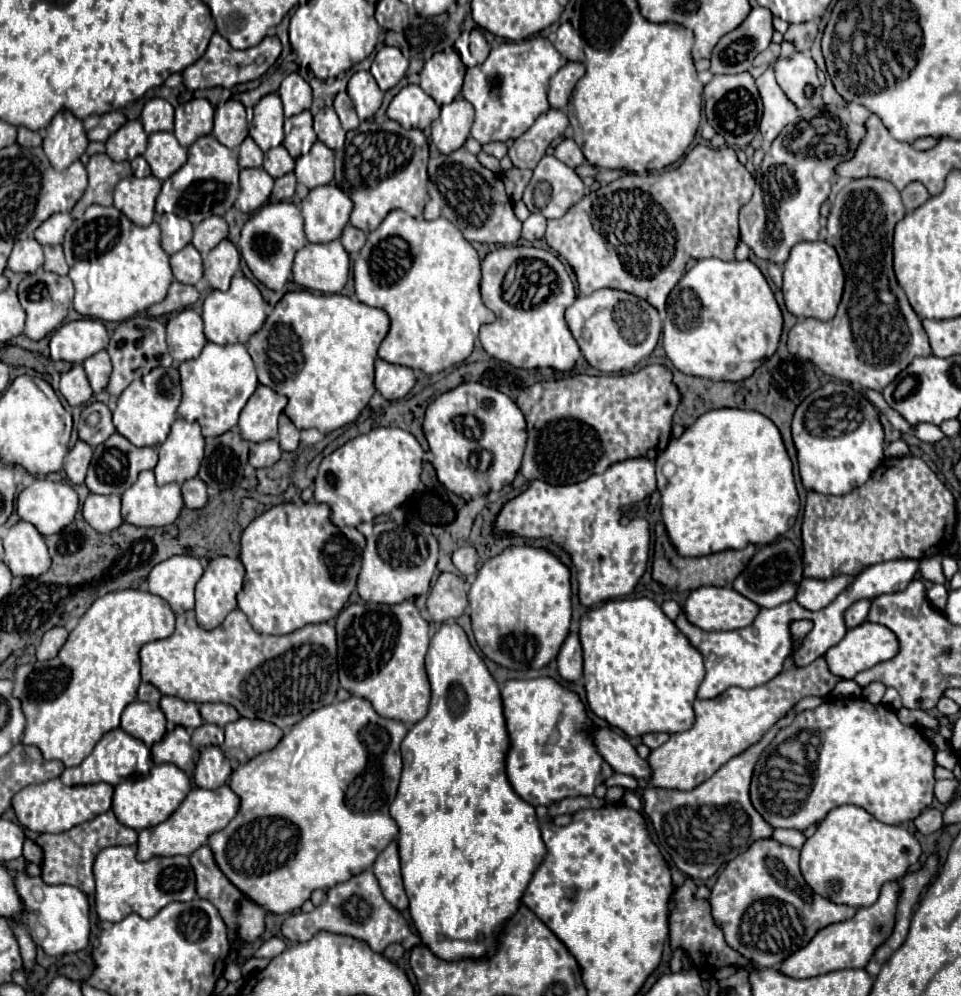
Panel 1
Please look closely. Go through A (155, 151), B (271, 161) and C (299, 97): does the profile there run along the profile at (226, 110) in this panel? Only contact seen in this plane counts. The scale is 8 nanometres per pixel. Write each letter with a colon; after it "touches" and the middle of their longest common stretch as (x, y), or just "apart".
A: apart
B: apart
C: apart

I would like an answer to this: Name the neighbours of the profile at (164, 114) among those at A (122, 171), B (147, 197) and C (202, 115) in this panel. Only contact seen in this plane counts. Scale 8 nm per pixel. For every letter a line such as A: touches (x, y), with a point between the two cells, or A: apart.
A: apart
B: apart
C: touches (173, 120)

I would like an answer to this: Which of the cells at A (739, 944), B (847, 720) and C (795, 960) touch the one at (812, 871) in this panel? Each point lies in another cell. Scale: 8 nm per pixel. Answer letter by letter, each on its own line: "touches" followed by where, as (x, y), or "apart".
A: touches (816, 892)
B: touches (864, 810)
C: touches (879, 894)

